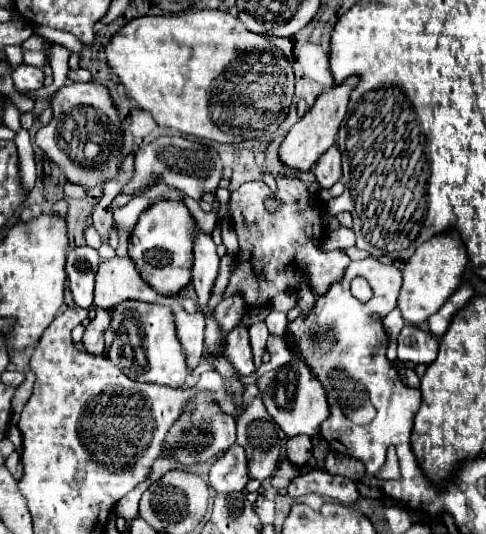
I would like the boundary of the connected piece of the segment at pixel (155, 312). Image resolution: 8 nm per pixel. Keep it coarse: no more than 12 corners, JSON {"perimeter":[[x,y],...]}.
{"perimeter":[[125,301],[147,367],[127,373],[141,383],[181,387],[189,375],[167,307]]}

